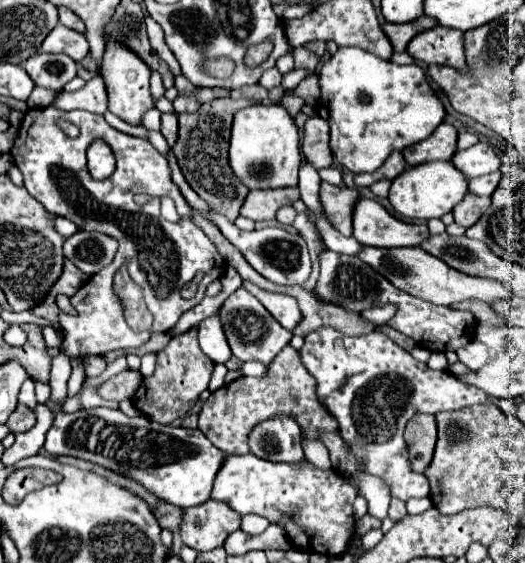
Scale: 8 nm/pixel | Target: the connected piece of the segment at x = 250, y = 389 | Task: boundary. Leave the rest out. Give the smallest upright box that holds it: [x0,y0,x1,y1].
[199,345,337,455]

